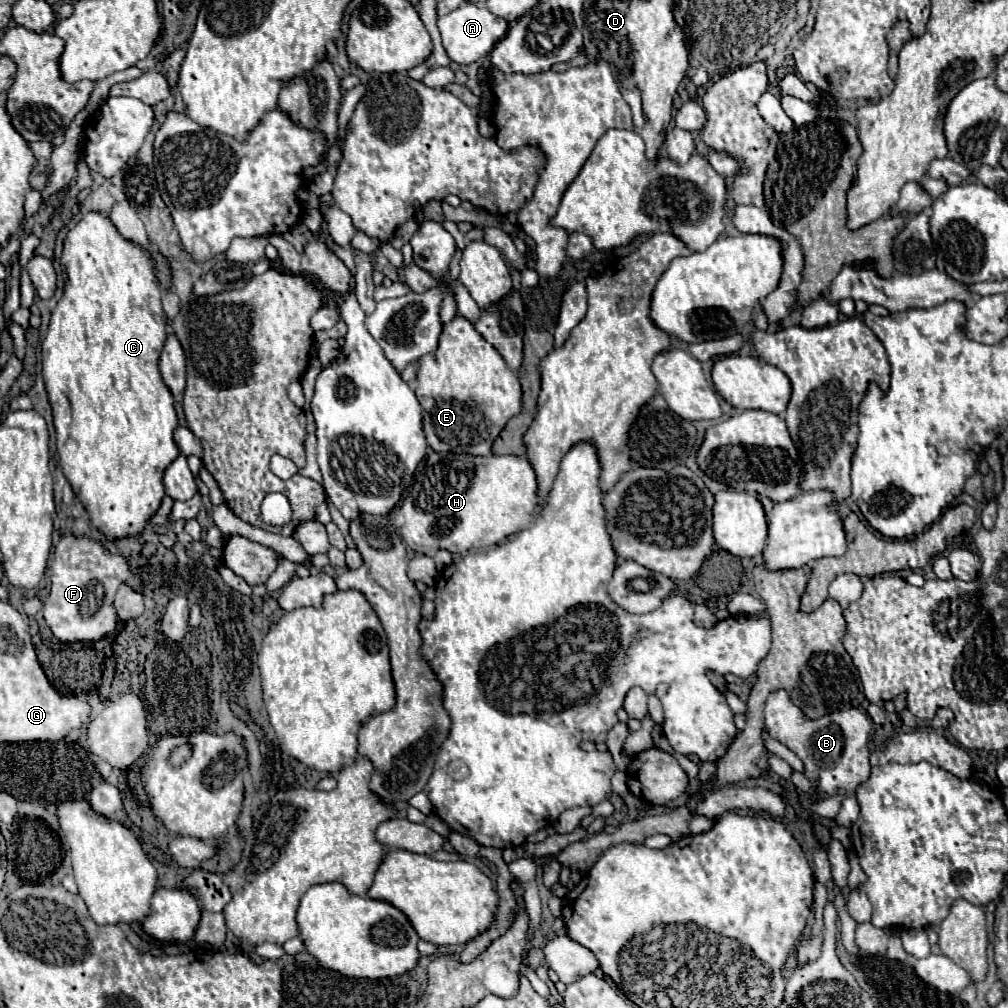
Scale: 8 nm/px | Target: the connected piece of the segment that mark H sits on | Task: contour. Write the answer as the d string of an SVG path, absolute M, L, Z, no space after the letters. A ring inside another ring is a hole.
M430 452L414 474L410 494L396 506L394 524L406 546L410 546L418 554L434 556L440 548L446 548L448 552L466 552L472 548L486 548L498 544L510 534L528 528L538 510L538 482L534 468L526 458L514 454L470 456L454 452Z

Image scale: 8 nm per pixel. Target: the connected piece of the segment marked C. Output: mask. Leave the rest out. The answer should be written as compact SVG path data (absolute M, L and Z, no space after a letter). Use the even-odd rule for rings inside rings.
M98 212L86 214L66 236L64 240L64 252L62 252L62 264L66 266L66 286L64 286L64 296L60 298L58 306L52 312L52 320L48 326L48 334L42 342L42 374L48 390L48 398L52 404L54 412L54 428L56 428L56 444L58 444L58 456L60 456L60 466L62 472L72 486L74 494L80 498L84 508L90 512L92 524L108 538L108 540L120 540L122 536L138 536L144 532L146 524L150 522L150 516L160 508L162 498L164 498L164 484L162 476L164 470L180 456L180 450L174 442L174 430L178 428L178 418L174 410L174 398L170 388L166 388L160 370L158 370L158 358L166 342L166 314L162 310L160 302L160 288L152 270L152 262L146 258L146 250L124 240L120 232L114 228L114 224Z

